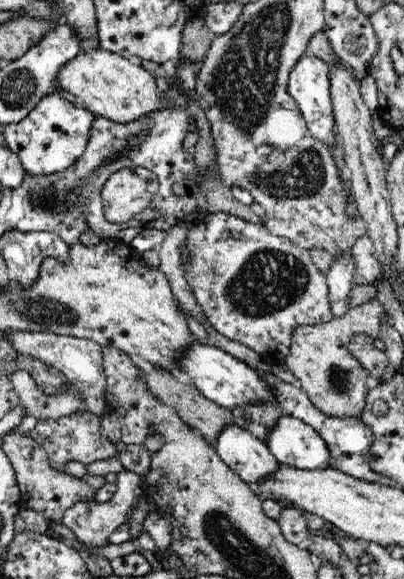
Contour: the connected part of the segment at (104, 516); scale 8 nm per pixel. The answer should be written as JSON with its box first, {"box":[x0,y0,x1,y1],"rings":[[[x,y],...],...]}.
{"box":[62,469,143,548],"rings":[[[122,469],[117,473],[118,490],[114,497],[106,503],[94,501],[83,501],[74,504],[64,513],[62,524],[72,530],[76,540],[82,542],[84,546],[94,548],[104,548],[108,546],[108,538],[127,517],[127,512],[131,510],[133,504],[143,495],[143,482],[141,476],[127,469]]]}

